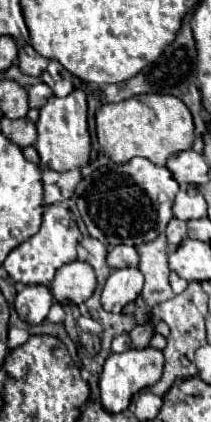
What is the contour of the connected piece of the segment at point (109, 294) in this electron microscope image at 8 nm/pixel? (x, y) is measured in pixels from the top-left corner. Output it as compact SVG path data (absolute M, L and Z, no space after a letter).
M139 268L113 270L103 286L101 304L107 312L121 312L125 304L133 302L143 288L143 274Z

